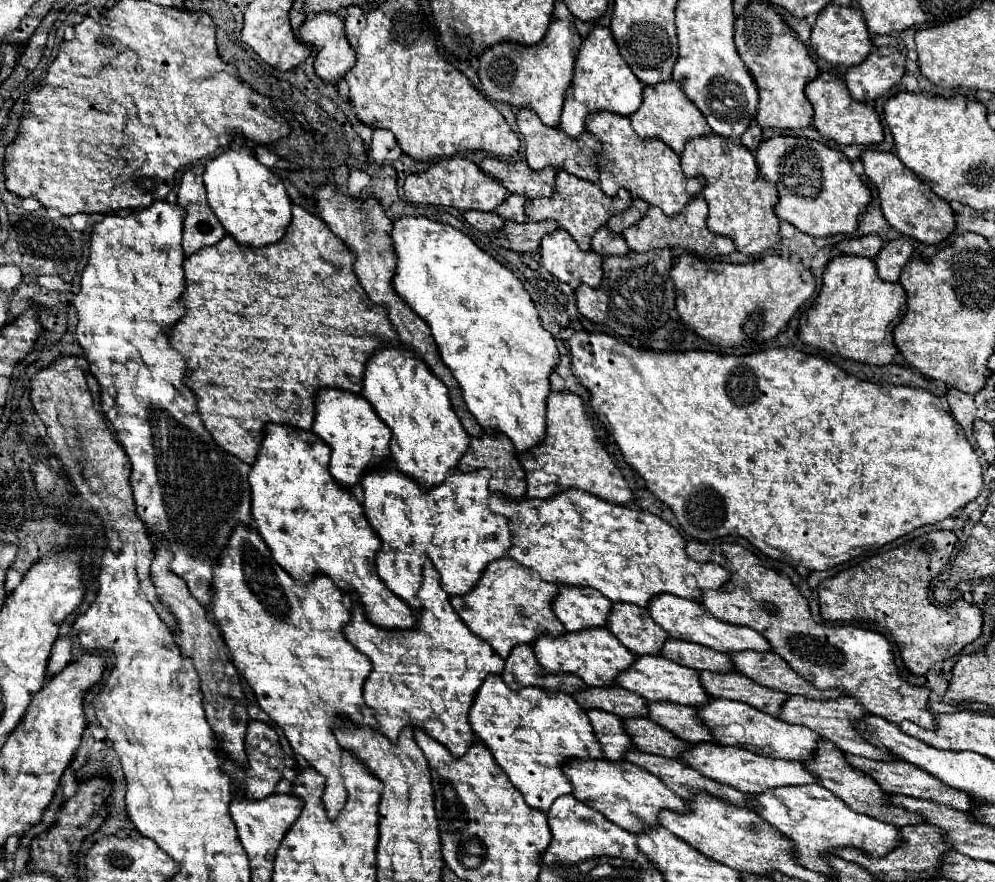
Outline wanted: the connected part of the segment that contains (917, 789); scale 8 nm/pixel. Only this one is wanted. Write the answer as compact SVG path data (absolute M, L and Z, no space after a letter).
M846 755L846 759L854 769L870 773L872 779L890 795L898 793L898 795L906 795L906 797L910 795L910 797L916 797L916 799L928 799L928 801L944 803L944 805L960 809L960 811L970 809L970 797L966 797L966 793L958 793L958 789L950 789L948 785L942 785L942 781L938 781L934 775L930 775L922 769L916 769L916 765L908 765L906 761L900 761L900 759L888 763L888 761L874 761L874 759L856 757L856 755Z

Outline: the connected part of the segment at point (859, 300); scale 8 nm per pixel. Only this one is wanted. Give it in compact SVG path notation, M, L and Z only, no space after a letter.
M838 255L826 271L814 307L800 327L800 341L868 365L888 365L898 353L892 331L906 313L906 291L900 283L884 283L878 277L874 259Z

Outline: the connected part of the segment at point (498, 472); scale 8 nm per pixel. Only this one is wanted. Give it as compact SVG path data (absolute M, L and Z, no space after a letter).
M482 435L470 437L470 447L458 463L460 473L476 469L490 469L494 475L492 493L502 493L508 499L526 497L524 471L516 459L514 445L504 435Z

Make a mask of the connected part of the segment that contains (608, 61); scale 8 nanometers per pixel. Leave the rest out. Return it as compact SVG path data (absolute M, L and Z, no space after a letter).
M596 25L582 41L574 61L572 85L566 91L564 109L560 115L560 127L570 137L580 137L586 127L586 117L594 111L612 111L618 115L632 115L642 103L642 83L622 59L618 45L608 27Z

